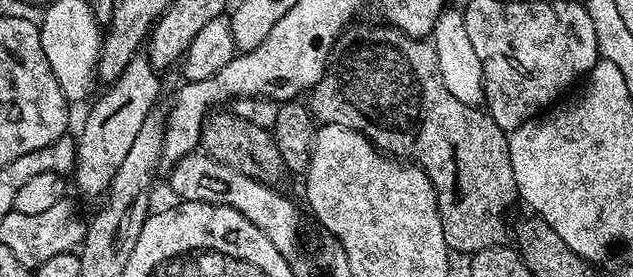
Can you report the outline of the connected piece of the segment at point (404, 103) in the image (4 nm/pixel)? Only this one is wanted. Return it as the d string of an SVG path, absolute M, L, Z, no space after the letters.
M363 21L352 22L351 26L339 36L339 40L335 43L335 49L331 57L329 69L321 77L321 81L316 87L310 88L309 106L312 116L320 124L336 123L337 125L345 125L349 129L359 131L362 135L366 135L380 151L391 157L398 157L403 161L410 161L418 166L419 170L425 172L429 177L429 181L435 190L437 199L437 209L441 219L441 229L445 235L445 245L448 252L456 253L460 251L464 257L470 257L476 251L481 249L489 249L506 244L509 239L509 223L507 227L507 219L503 214L510 209L514 203L517 203L519 190L517 189L517 181L513 177L513 165L509 161L509 138L508 132L503 131L496 123L493 122L491 116L486 110L479 107L470 107L461 101L457 101L457 97L453 97L453 93L449 93L449 89L445 89L445 85L441 81L441 73L437 65L437 53L434 46L426 38L412 39L403 31L399 31L382 21L374 21L375 23L359 23Z

